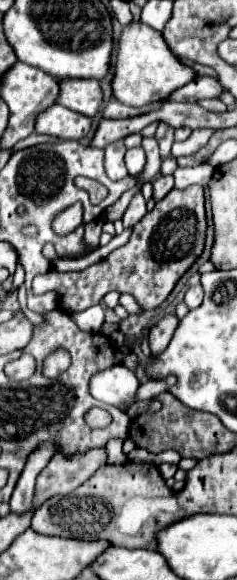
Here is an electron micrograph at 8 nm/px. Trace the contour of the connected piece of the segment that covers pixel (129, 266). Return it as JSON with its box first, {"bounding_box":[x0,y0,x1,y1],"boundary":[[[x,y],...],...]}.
{"bounding_box":[32,185,208,313],"boundary":[[[192,185],[184,191],[172,189],[132,229],[130,241],[126,245],[112,251],[104,261],[94,263],[82,271],[60,273],[50,269],[48,273],[38,275],[32,281],[32,293],[42,295],[46,291],[56,291],[64,311],[74,313],[98,305],[102,295],[106,295],[108,291],[120,291],[130,293],[142,305],[142,309],[152,311],[168,299],[182,275],[202,255],[206,229],[208,225],[204,209],[204,189],[200,185]]]}

